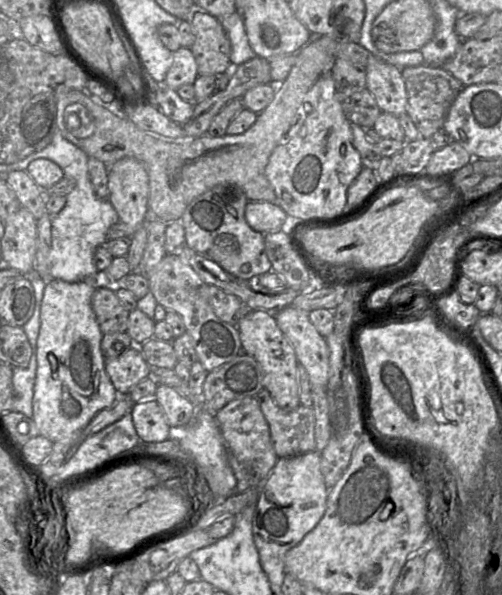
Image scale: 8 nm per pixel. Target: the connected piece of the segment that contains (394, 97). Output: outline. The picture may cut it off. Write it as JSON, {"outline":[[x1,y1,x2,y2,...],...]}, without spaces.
{"outline":[[371,57,366,69,366,87,381,111,400,117,407,113,407,91,401,68]]}

